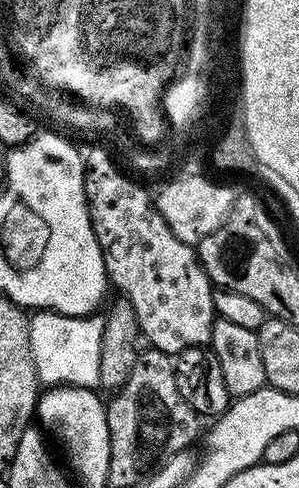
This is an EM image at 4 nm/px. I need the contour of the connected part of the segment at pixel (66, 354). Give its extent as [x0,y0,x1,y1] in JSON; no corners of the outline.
[30,312,104,387]

